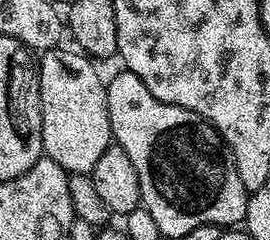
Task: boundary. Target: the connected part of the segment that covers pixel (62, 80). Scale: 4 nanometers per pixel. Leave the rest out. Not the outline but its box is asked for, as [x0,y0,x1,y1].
[39,46,113,173]

